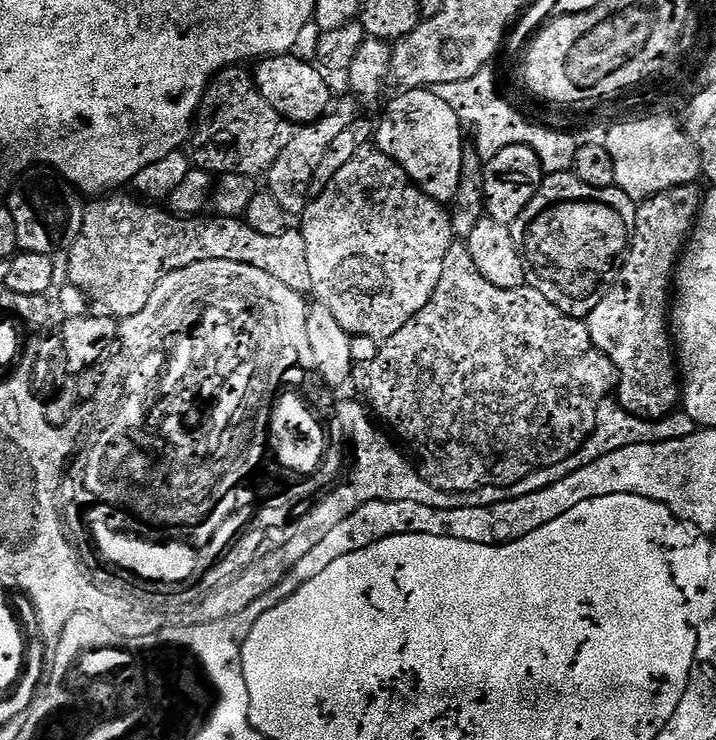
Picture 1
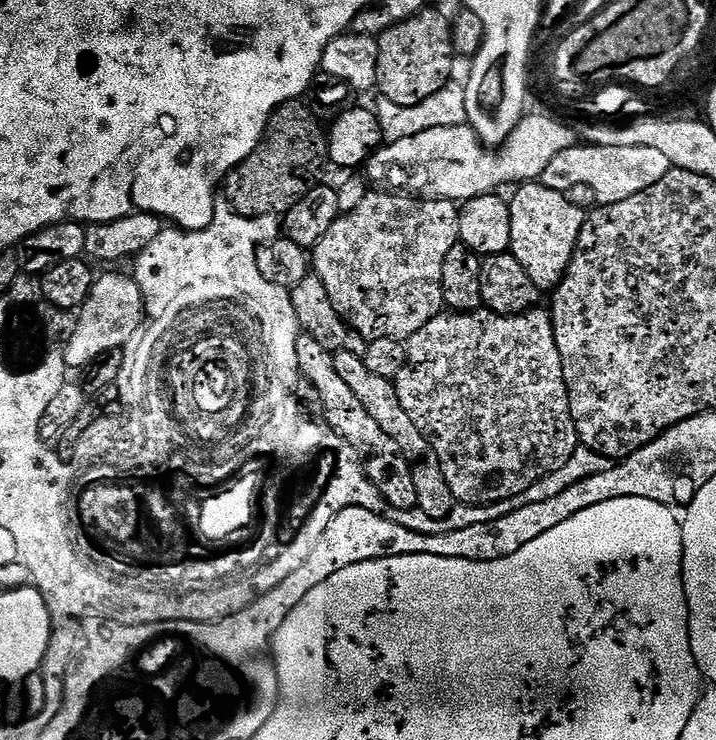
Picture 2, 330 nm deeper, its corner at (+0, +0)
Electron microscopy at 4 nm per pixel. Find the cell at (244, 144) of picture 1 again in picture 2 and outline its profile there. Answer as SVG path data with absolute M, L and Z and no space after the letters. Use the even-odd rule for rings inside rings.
M303 99L288 100L277 108L264 139L222 185L226 203L240 216L283 217L312 188L321 183L324 167L329 167L326 128Z

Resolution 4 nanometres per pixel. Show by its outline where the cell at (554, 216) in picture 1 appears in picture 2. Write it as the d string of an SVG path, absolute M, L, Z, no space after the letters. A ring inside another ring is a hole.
M539 182L521 183L513 192L516 193L510 196L511 254L522 262L534 286L541 290L555 290L576 253L586 219L585 209L574 206L564 193L550 190Z

